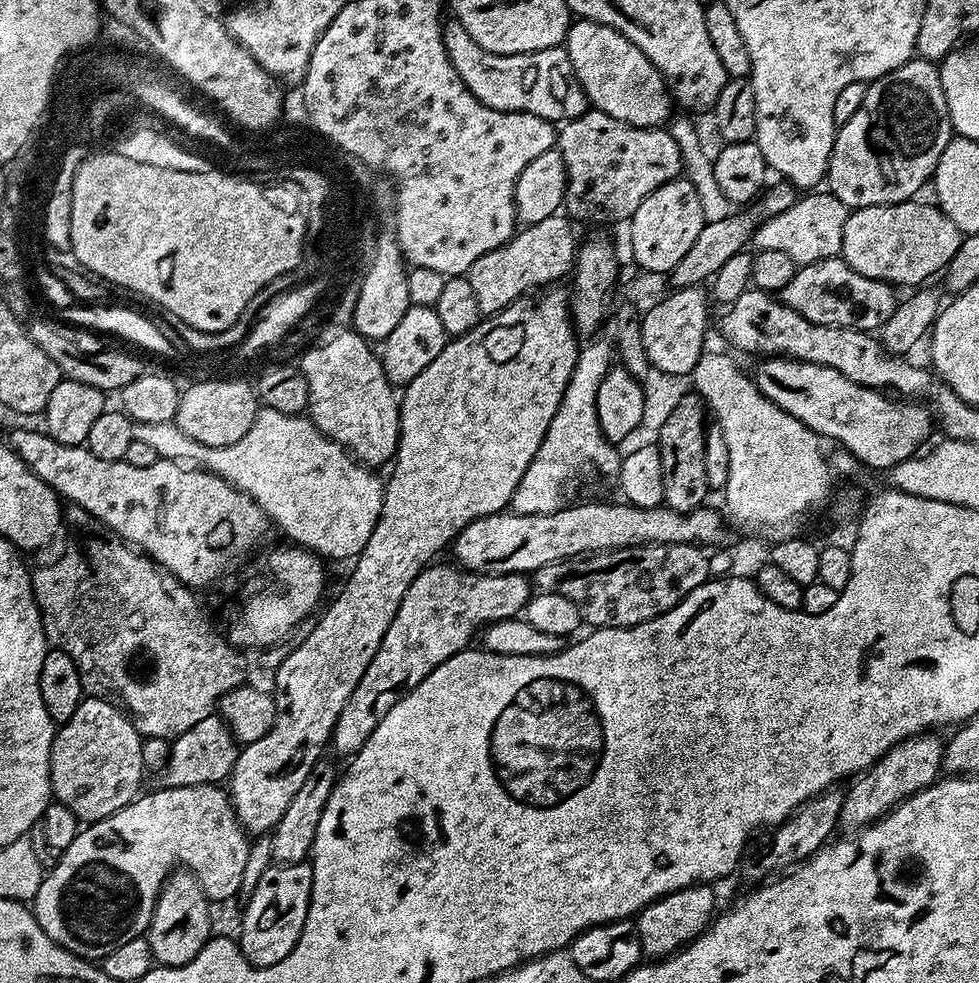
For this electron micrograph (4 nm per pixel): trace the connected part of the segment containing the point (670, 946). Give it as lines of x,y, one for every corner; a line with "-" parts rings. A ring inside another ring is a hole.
711,883
691,884
677,892
666,894
661,900
647,904
635,917
636,933
640,939
641,953
649,961
655,962
675,956
681,948
687,948
692,941
702,935
714,919
716,892

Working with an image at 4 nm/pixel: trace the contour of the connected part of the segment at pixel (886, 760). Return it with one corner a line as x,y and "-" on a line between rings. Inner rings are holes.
921,734
913,736
911,740
903,740
876,761
871,769
865,771
859,778
851,781
852,789
847,789
845,793
842,810
840,811
839,827
845,828
845,833
856,834
861,830
873,825
882,816
887,816
893,808
898,807
904,800
910,799
916,792
921,792
923,788
928,788
931,784
937,783
938,777
942,772
944,762
945,741
939,740
936,734

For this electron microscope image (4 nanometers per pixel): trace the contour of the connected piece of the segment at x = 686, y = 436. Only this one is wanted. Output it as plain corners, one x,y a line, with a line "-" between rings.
689,394
682,398
662,432
658,447
662,454
662,474
664,475
664,504
676,512
692,512
701,507
710,495
706,478
706,448
708,438
704,428
706,404
699,395

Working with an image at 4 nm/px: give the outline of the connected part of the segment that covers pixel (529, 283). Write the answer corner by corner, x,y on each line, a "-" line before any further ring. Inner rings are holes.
564,214
542,218
542,222
521,227
501,248
482,254
466,273
470,286
474,286
481,313
501,312
521,296
541,286
555,285
552,284
555,280
562,279
567,272
569,275
578,251
578,239
572,233
572,227
573,221

